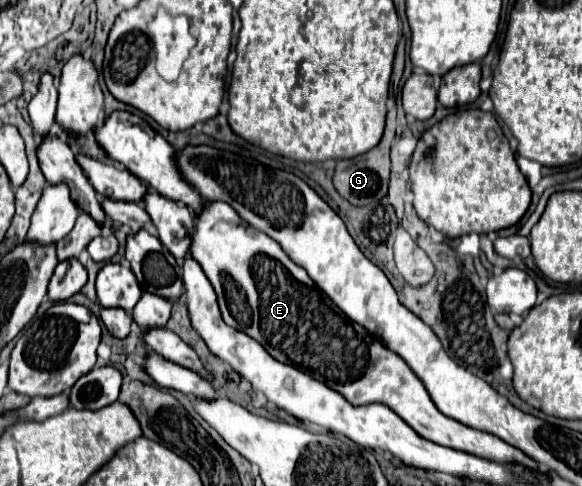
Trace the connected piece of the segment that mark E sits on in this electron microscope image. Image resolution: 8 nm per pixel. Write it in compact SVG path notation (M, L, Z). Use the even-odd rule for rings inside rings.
M205 202L203 210L195 214L189 254L201 264L215 288L225 324L255 338L275 360L291 364L315 380L325 382L353 406L371 402L389 406L413 426L419 436L435 444L499 464L523 462L523 466L535 466L535 470L539 470L533 458L501 438L441 414L423 382L401 356L387 350L381 340L369 334L361 324L349 320L275 240L249 226L227 202ZM229 280L233 280L233 284L229 284Z

